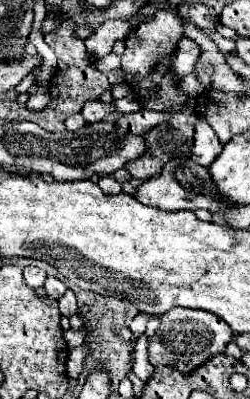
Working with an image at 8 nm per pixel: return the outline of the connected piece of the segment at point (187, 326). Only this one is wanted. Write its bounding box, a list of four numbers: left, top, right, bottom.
[149,308,233,376]

